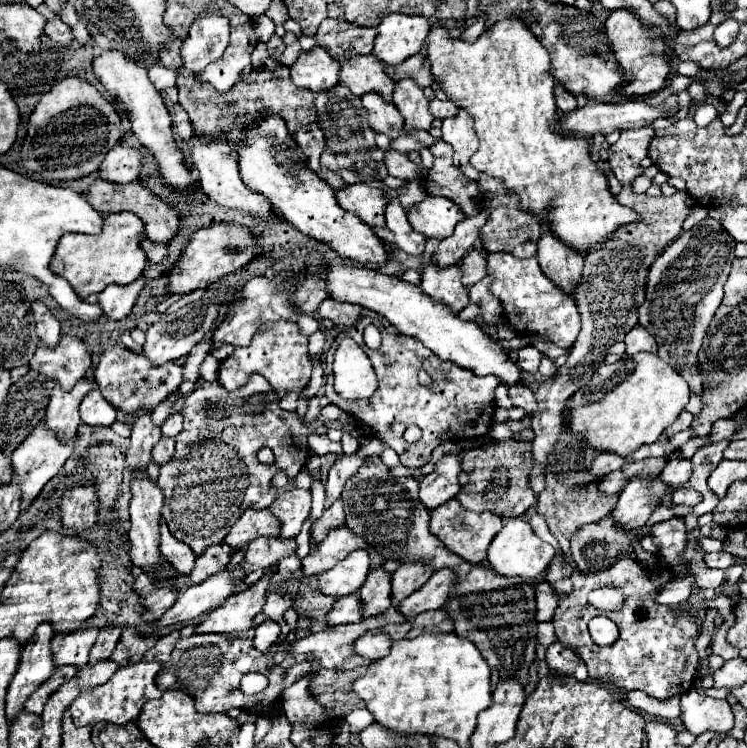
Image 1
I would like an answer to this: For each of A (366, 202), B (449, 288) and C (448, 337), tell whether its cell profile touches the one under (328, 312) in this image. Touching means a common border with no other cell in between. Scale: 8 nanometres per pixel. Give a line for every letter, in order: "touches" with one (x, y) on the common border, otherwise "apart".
A: apart
B: apart
C: touches (347, 302)

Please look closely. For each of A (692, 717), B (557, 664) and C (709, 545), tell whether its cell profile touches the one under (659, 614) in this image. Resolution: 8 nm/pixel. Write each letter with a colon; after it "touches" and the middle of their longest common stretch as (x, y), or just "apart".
A: touches (687, 690)
B: touches (585, 665)
C: apart

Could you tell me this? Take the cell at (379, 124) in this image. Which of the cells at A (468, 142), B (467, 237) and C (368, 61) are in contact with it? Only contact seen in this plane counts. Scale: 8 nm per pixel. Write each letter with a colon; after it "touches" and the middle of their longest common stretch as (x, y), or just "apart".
A: apart
B: apart
C: touches (378, 95)

